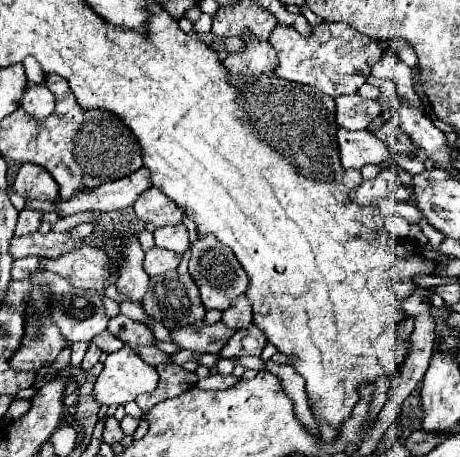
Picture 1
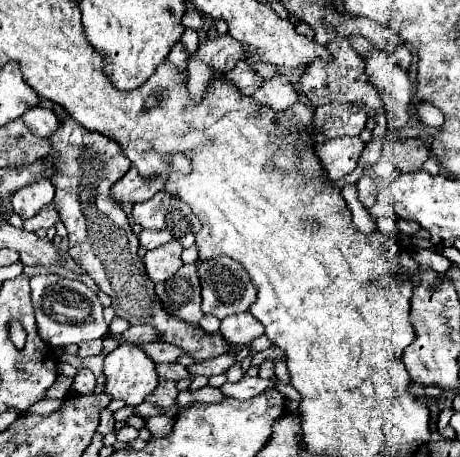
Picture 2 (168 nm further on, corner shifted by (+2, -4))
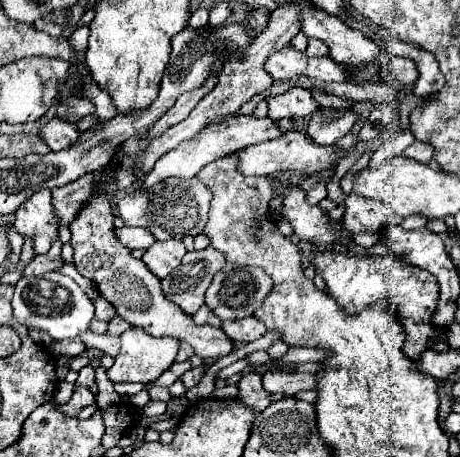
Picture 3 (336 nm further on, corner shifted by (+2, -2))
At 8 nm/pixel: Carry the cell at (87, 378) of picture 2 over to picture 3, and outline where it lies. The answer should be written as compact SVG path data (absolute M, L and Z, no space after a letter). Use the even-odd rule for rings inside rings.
M80 386L73 392L73 398L69 404L59 406L59 412L67 416L75 416L83 406L91 406L91 404L95 404L95 394L87 386Z

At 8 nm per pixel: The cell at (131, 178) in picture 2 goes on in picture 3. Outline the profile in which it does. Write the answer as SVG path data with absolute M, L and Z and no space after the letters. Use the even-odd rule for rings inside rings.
M243 114L229 116L219 124L205 126L197 136L193 136L191 140L185 140L183 144L179 144L179 148L173 148L171 152L165 152L163 160L157 160L157 164L147 174L143 174L141 188L143 190L153 188L155 184L159 184L159 182L163 182L163 180L167 180L171 176L177 176L181 180L189 180L203 166L207 166L209 162L213 162L217 158L223 158L227 154L233 154L237 150L243 150L247 146L265 142L265 140L273 140L277 136L281 136L281 130L277 128L277 124L271 118L253 118L253 116L243 116Z

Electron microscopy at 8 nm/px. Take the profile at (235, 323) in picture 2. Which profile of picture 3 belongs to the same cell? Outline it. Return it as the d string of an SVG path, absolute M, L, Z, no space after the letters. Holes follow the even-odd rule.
M255 316L241 320L225 320L221 328L233 342L253 342L267 332L263 322L259 322Z

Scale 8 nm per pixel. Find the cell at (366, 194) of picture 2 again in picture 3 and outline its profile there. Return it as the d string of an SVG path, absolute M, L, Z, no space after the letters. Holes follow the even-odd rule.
M351 192L345 200L343 226L349 232L377 232L385 224L395 224L397 216L377 200L363 200Z

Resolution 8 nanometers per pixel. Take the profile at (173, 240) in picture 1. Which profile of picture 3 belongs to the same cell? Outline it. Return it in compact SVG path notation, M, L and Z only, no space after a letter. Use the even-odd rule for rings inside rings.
M121 228L115 230L117 238L121 240L123 246L127 246L129 250L137 250L137 248L149 248L155 242L155 236L147 230L147 228Z

